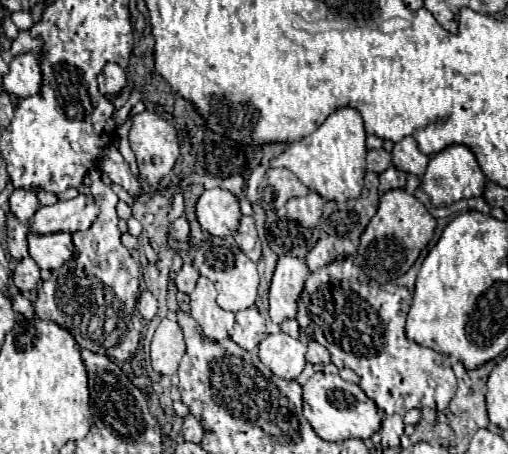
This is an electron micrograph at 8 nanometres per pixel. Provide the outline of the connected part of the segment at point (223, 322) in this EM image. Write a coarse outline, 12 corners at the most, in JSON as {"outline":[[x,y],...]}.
{"outline":[[199,278],[189,314],[211,340],[229,338],[229,312]]}

